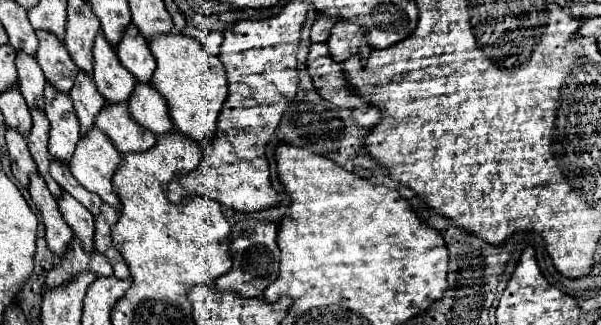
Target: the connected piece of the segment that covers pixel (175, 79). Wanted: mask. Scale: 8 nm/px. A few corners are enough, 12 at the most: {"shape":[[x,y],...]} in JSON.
{"shape":[[158,36],[152,86],[174,130],[212,142],[224,66],[196,38]]}

